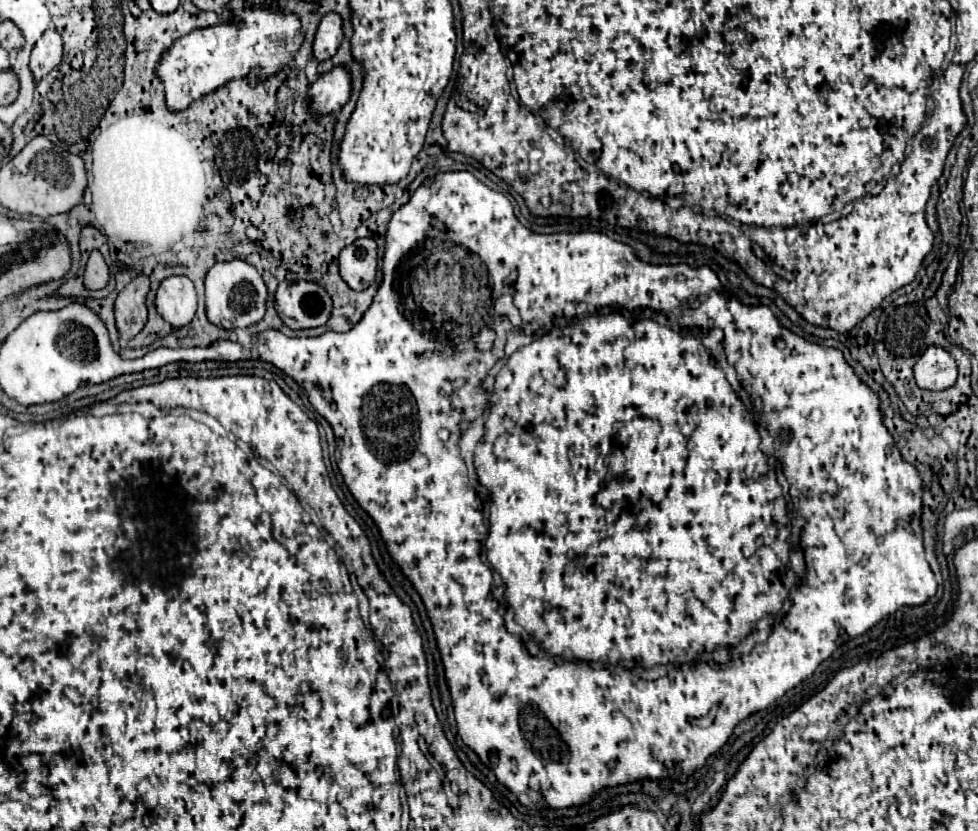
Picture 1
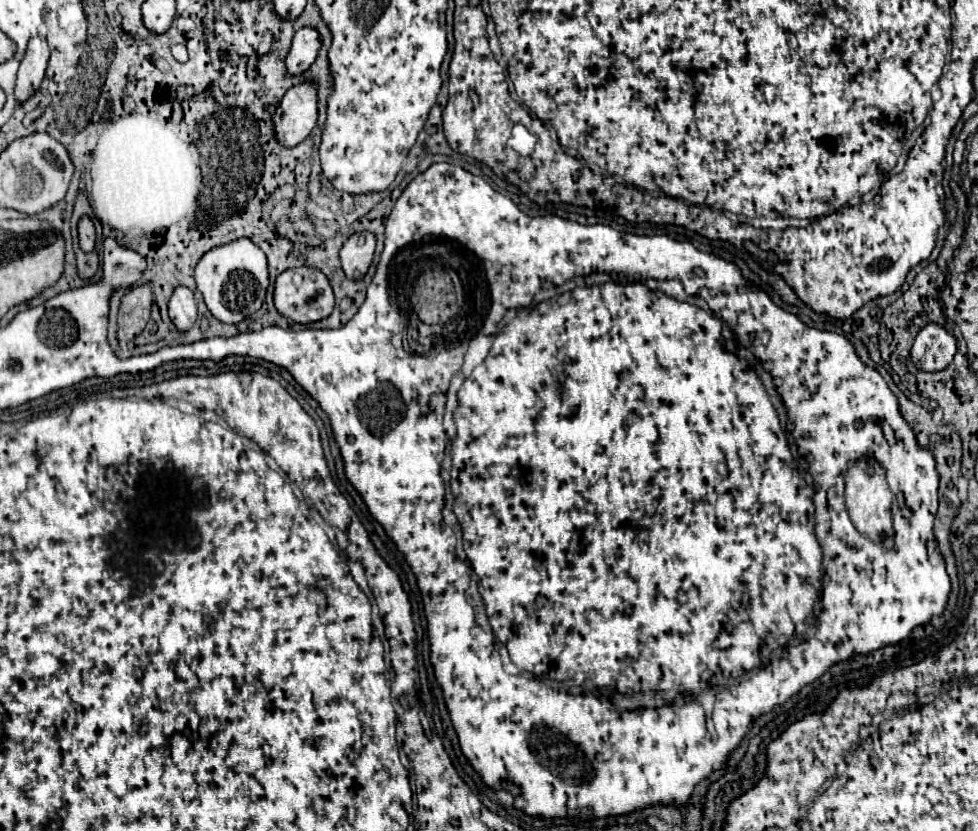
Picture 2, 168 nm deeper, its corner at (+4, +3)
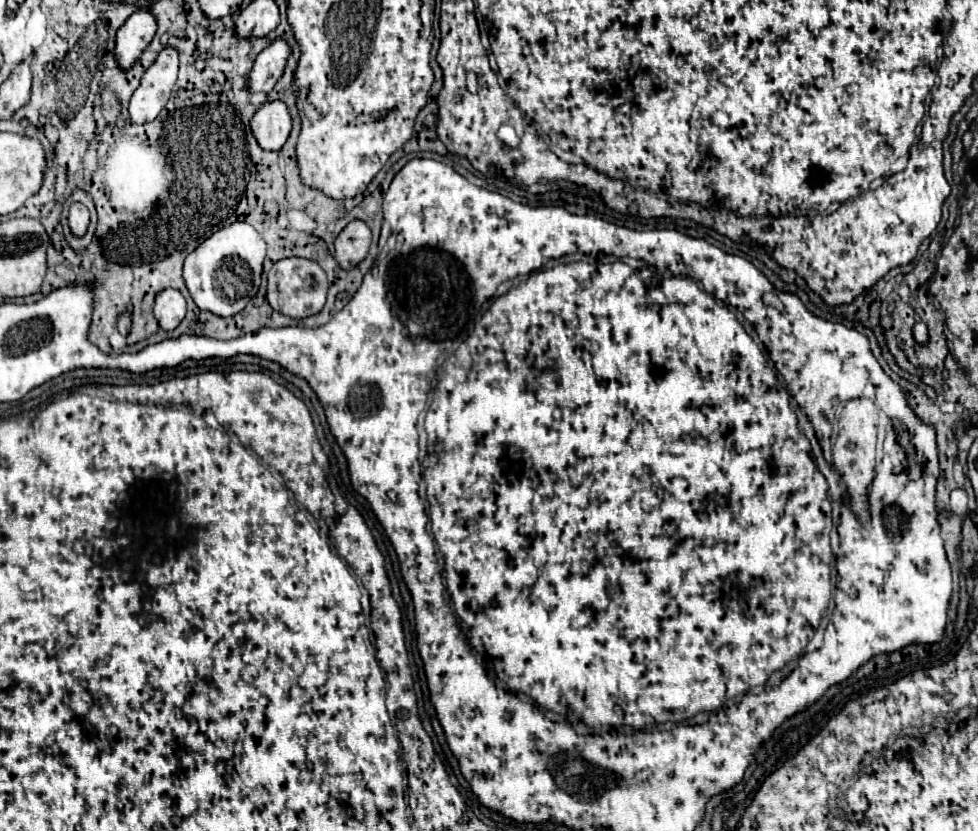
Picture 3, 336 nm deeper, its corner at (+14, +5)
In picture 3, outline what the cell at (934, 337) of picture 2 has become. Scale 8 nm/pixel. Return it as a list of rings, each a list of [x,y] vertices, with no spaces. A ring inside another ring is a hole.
[[[918,320],[918,322],[914,324],[912,334],[914,334],[914,340],[916,340],[920,346],[928,344],[928,326],[926,326],[922,320]]]

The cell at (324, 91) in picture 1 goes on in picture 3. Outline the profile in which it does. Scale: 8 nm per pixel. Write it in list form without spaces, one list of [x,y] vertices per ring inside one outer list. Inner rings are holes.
[[[282,100],[266,102],[250,122],[258,144],[264,150],[280,150],[290,136],[292,118]]]

